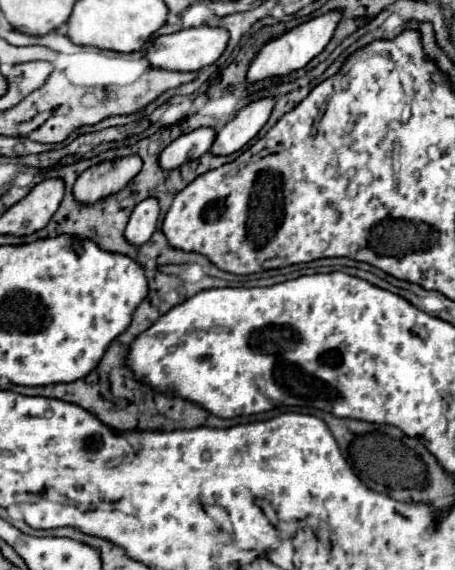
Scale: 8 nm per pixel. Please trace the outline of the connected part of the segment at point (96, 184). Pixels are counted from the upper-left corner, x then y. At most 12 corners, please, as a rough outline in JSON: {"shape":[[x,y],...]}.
{"shape":[[130,154],[82,172],[76,200],[92,204],[120,192],[142,168]]}

